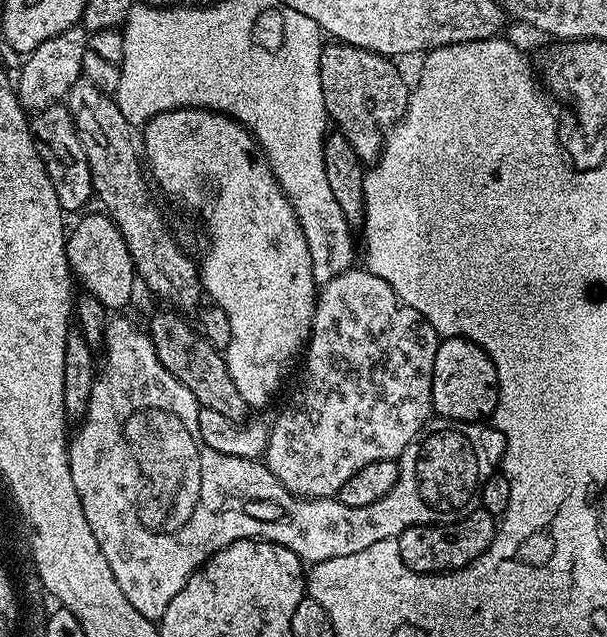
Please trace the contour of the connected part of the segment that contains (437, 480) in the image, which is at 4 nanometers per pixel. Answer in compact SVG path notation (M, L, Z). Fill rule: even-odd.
M128 319L107 320L105 329L105 339L102 348L104 355L104 364L99 364L98 370L95 372L93 381L93 391L90 393L89 404L86 405L85 415L79 421L75 428L74 434L71 436L68 444L68 460L70 461L70 473L74 477L74 489L78 489L78 497L82 501L82 513L86 513L86 522L90 525L90 533L94 533L94 541L98 541L98 545L102 549L102 553L106 557L106 561L110 565L110 569L114 573L114 581L118 581L118 589L122 589L122 593L126 593L126 601L130 601L130 605L134 605L134 609L138 609L138 613L142 613L142 617L158 621L166 613L166 605L170 605L170 601L174 601L174 597L178 597L178 593L182 589L182 585L186 585L186 581L192 576L202 564L216 551L221 551L226 545L230 545L239 539L265 539L268 543L277 543L286 549L290 549L305 564L311 565L321 563L322 561L330 561L330 557L346 557L349 553L358 553L361 549L366 549L369 545L374 545L374 541L386 541L387 539L395 539L401 535L408 527L414 525L426 525L427 523L453 523L462 517L466 517L470 512L480 507L480 490L482 485L486 485L486 481L497 470L498 464L501 462L504 453L504 438L502 433L497 431L495 427L481 425L480 423L463 423L462 421L454 421L453 419L433 418L424 424L424 429L416 435L416 440L410 445L406 445L406 449L399 457L400 472L398 473L398 481L394 485L394 489L390 489L390 493L386 493L386 497L382 497L380 501L374 501L374 505L362 505L361 507L351 507L350 505L342 505L339 498L331 499L301 499L299 495L291 495L286 489L286 485L282 485L282 481L278 481L278 477L274 477L274 473L270 473L267 462L260 459L243 459L242 457L230 457L227 455L218 465L218 485L206 481L206 485L202 485L202 499L176 499L172 497L174 491L178 491L178 487L170 487L170 451L156 451L152 447L147 449L136 449L131 452L132 455L127 459L124 449L124 441L122 441L122 423L124 419L132 413L132 409L140 409L140 407L164 407L164 403L192 403L195 399L190 399L190 389L186 389L186 385L182 385L182 381L178 381L168 372L162 365L162 361L158 361L156 350L152 348L152 339L143 330L140 331ZM104 447L113 447L116 451L104 452Z

